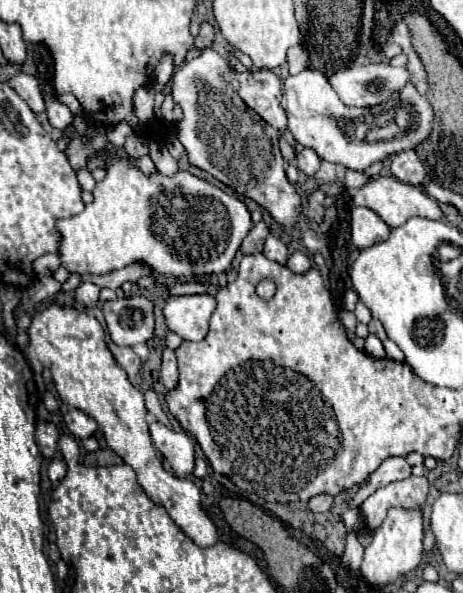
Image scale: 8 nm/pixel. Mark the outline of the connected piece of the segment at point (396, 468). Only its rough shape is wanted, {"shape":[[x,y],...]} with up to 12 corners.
{"shape":[[405,458],[383,460],[369,482],[349,500],[349,510],[359,508],[369,494],[395,480],[411,476]]}

